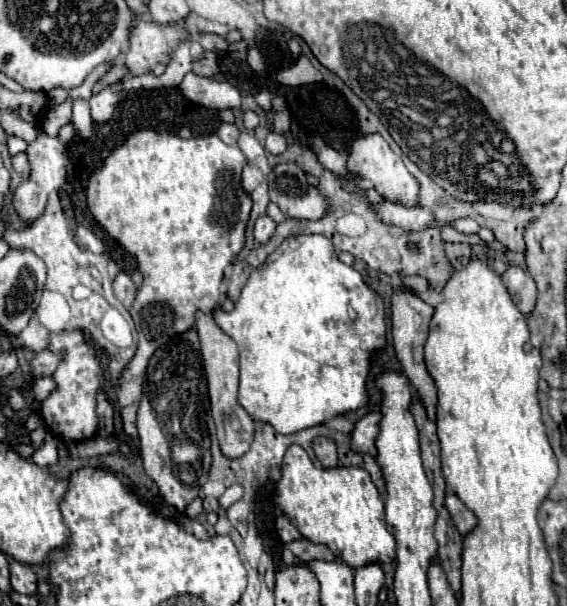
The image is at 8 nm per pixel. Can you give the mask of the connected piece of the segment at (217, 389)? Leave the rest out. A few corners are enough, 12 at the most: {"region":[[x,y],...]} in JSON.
{"region":[[197,313],[211,417],[221,453],[243,457],[255,423],[237,401],[239,353]]}

